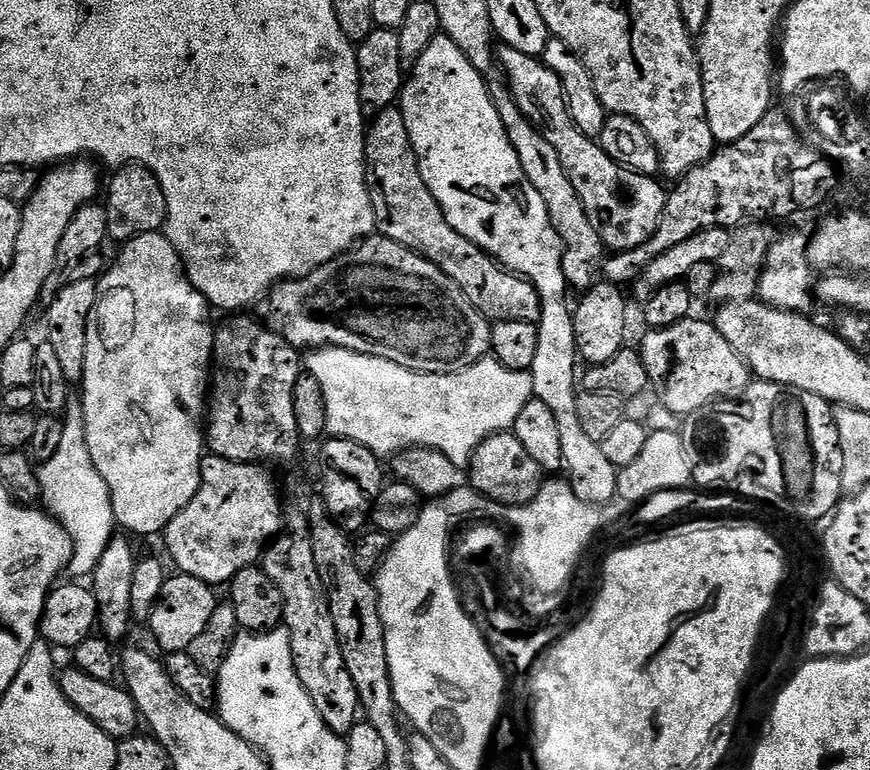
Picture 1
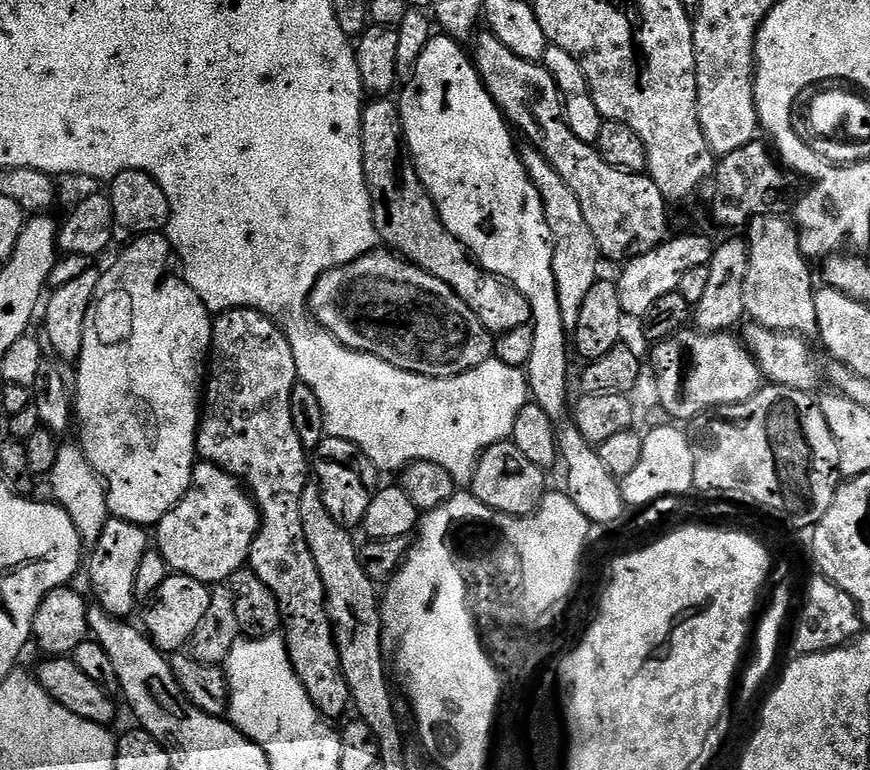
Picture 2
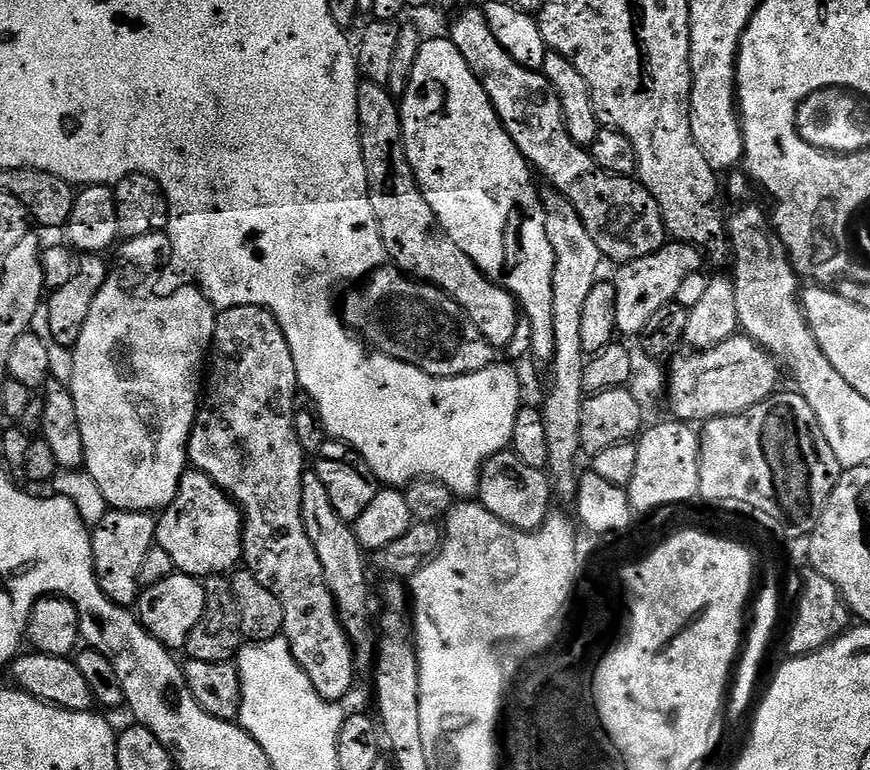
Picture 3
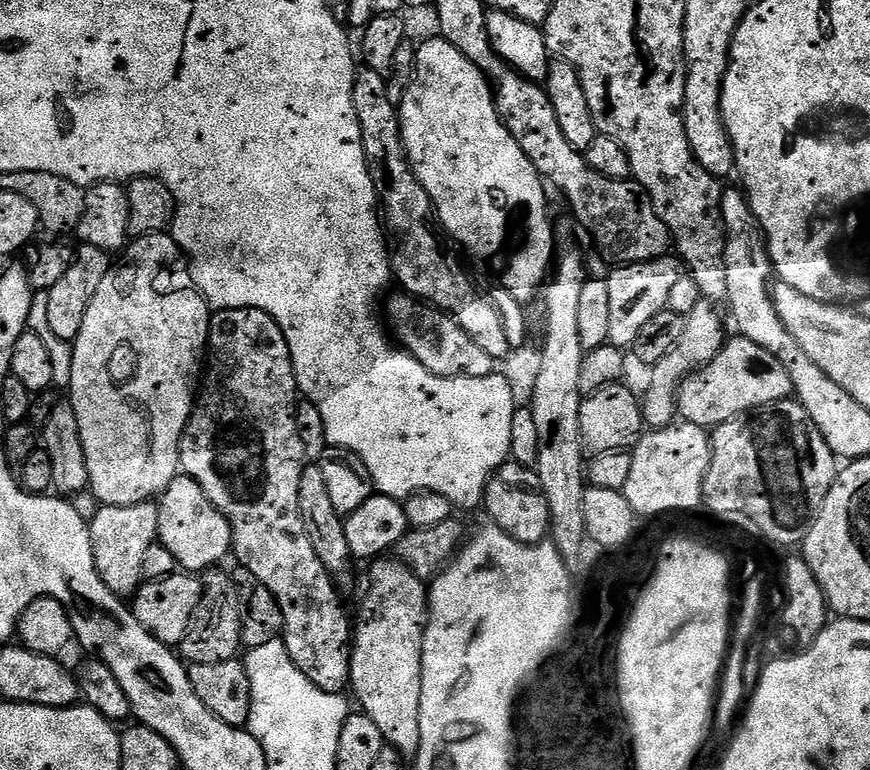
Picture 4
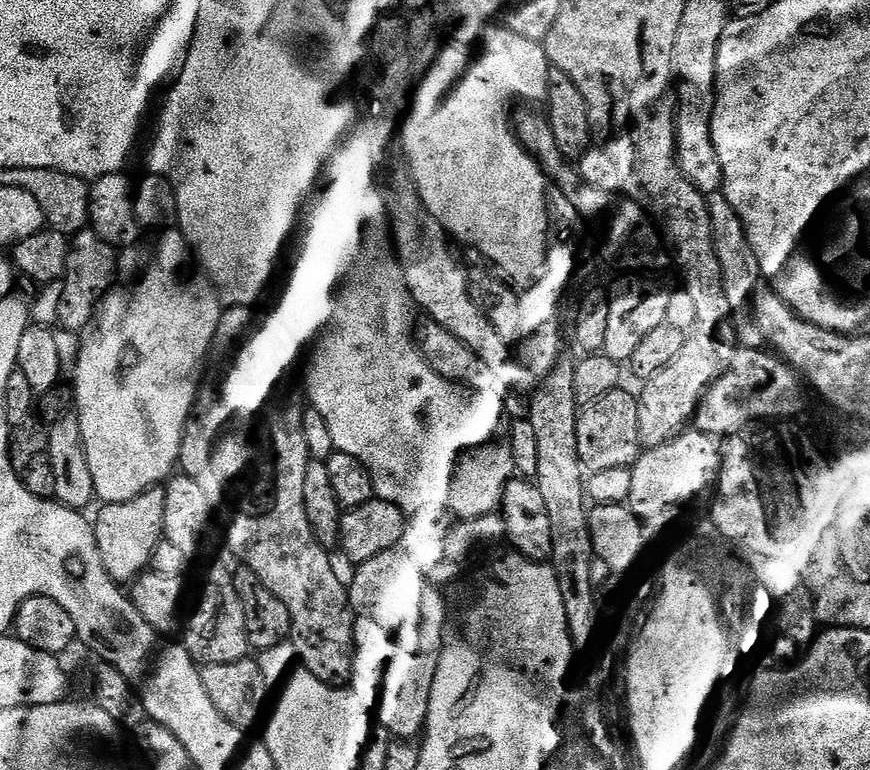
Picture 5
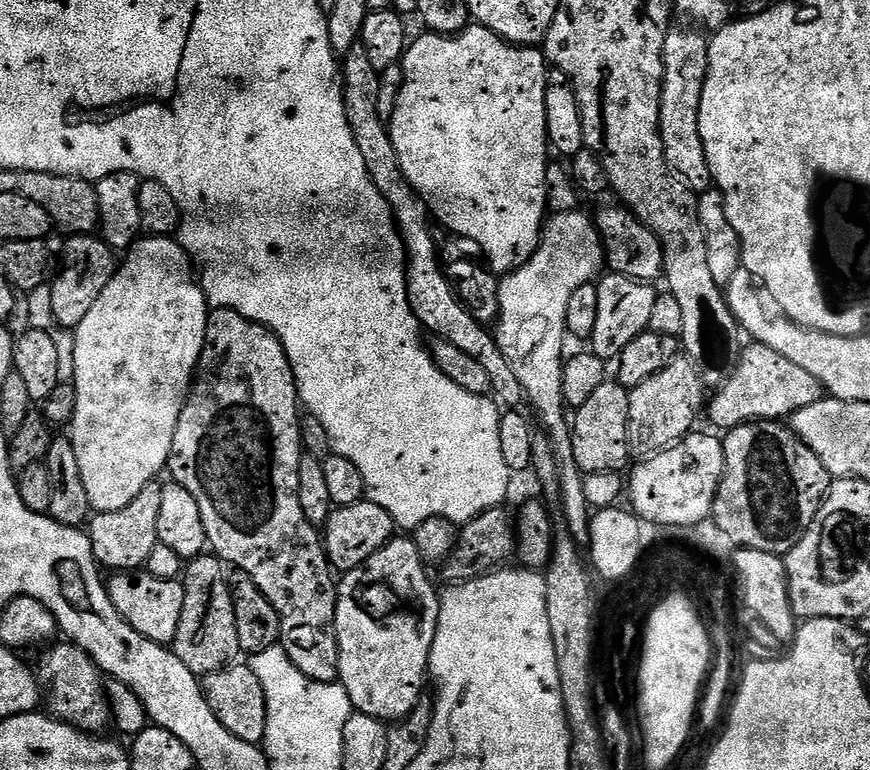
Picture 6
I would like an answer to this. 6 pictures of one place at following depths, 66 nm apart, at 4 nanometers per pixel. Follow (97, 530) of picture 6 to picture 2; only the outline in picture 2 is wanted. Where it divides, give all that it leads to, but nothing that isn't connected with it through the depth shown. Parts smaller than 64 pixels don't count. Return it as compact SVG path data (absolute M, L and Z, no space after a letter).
M110 518L104 527L104 533L95 541L96 548L86 560L86 572L92 579L92 592L96 595L95 603L103 612L117 618L128 618L136 608L138 597L136 594L136 579L138 578L138 566L142 566L142 558L150 550L150 532L143 524L126 522Z

